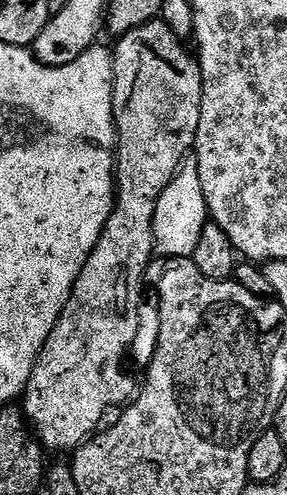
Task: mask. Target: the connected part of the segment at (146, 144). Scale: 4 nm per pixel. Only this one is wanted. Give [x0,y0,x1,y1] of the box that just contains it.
[23,18,203,453]

